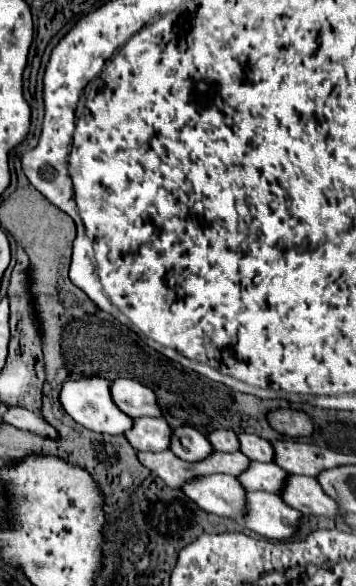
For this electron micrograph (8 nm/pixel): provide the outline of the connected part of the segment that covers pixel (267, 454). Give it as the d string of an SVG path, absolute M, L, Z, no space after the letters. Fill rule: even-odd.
M238 434L238 442L240 442L240 452L246 454L250 460L272 462L274 452L268 440L258 438L256 434Z

